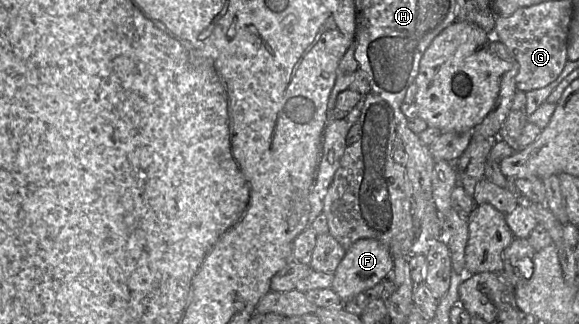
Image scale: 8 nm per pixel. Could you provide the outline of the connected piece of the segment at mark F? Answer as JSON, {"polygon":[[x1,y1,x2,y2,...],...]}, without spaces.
{"polygon":[[372,238,359,239,346,250,330,288,345,303,389,278,392,270,387,246]]}

